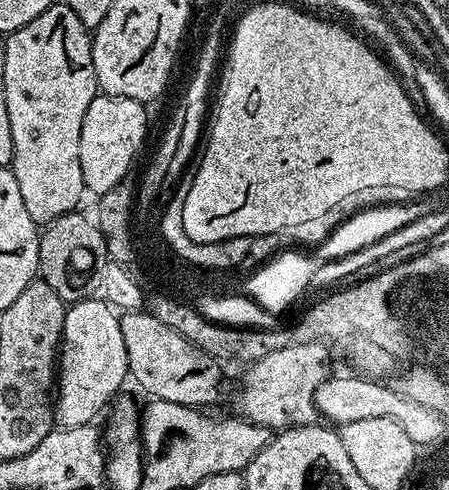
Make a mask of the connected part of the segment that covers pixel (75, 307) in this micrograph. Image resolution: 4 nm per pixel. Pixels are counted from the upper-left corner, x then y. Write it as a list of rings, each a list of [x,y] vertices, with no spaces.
[[[97,296],[72,303],[65,311],[61,333],[59,369],[55,375],[54,423],[67,428],[90,425],[93,417],[110,405],[118,395],[117,389],[129,377],[127,344],[123,344],[118,311]]]

